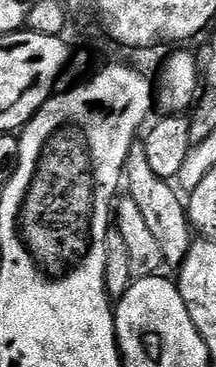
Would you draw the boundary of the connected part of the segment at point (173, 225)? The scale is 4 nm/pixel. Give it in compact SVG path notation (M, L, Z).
M135 140L135 143L132 144L128 157L125 159L123 176L126 190L128 189L128 197L139 206L148 229L151 230L151 234L154 234L155 240L159 244L163 264L170 269L178 268L193 243L194 233L186 216L185 202L183 198L180 199L181 194L171 182L156 177L149 168L146 144L143 140Z

